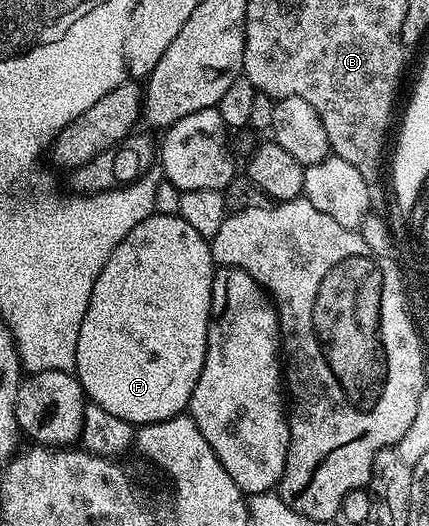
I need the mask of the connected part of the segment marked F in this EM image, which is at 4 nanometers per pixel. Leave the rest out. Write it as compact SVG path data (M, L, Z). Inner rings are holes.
M157 213L138 223L123 237L121 243L114 248L114 252L102 266L102 272L94 283L94 292L90 295L90 304L86 307L86 316L82 318L82 328L78 334L78 348L76 349L76 378L82 385L82 390L88 396L89 402L108 409L116 417L128 421L133 425L145 425L148 423L159 423L165 419L173 419L174 416L183 414L187 410L190 398L194 396L194 387L202 372L202 366L206 360L206 328L210 325L210 294L214 284L214 273L216 264L210 245L206 238L188 221L184 221L177 214L159 215Z

